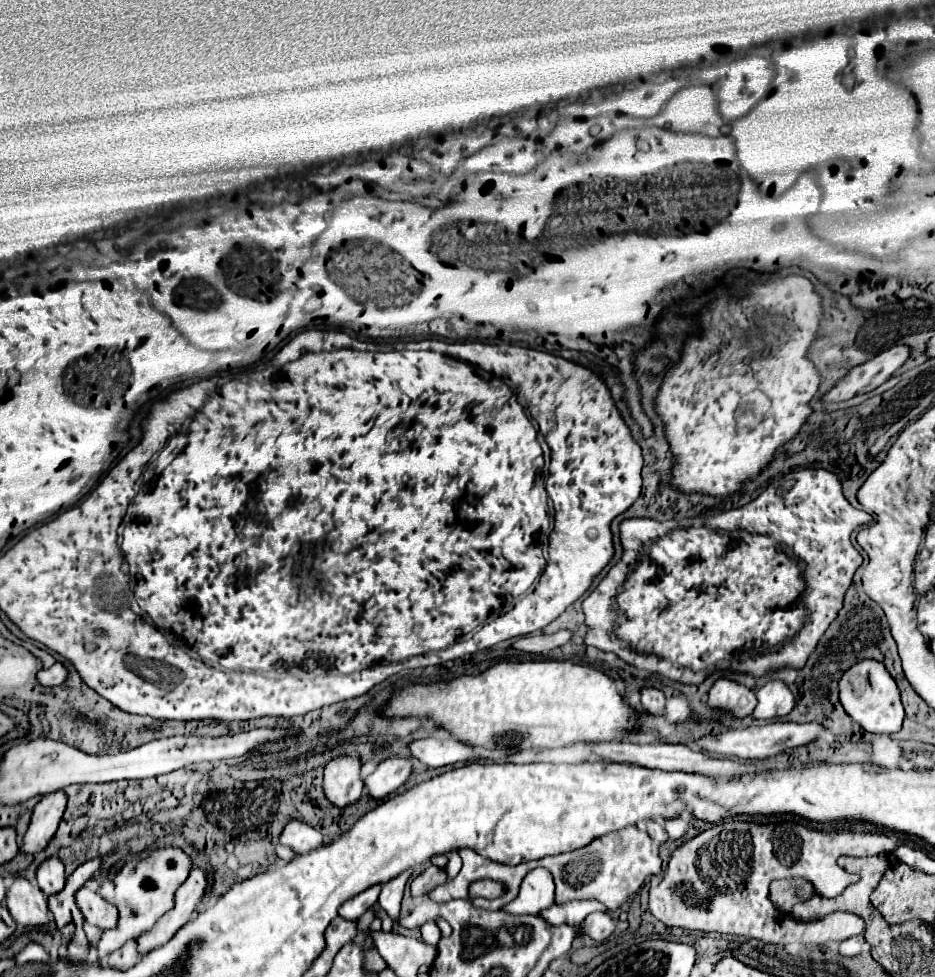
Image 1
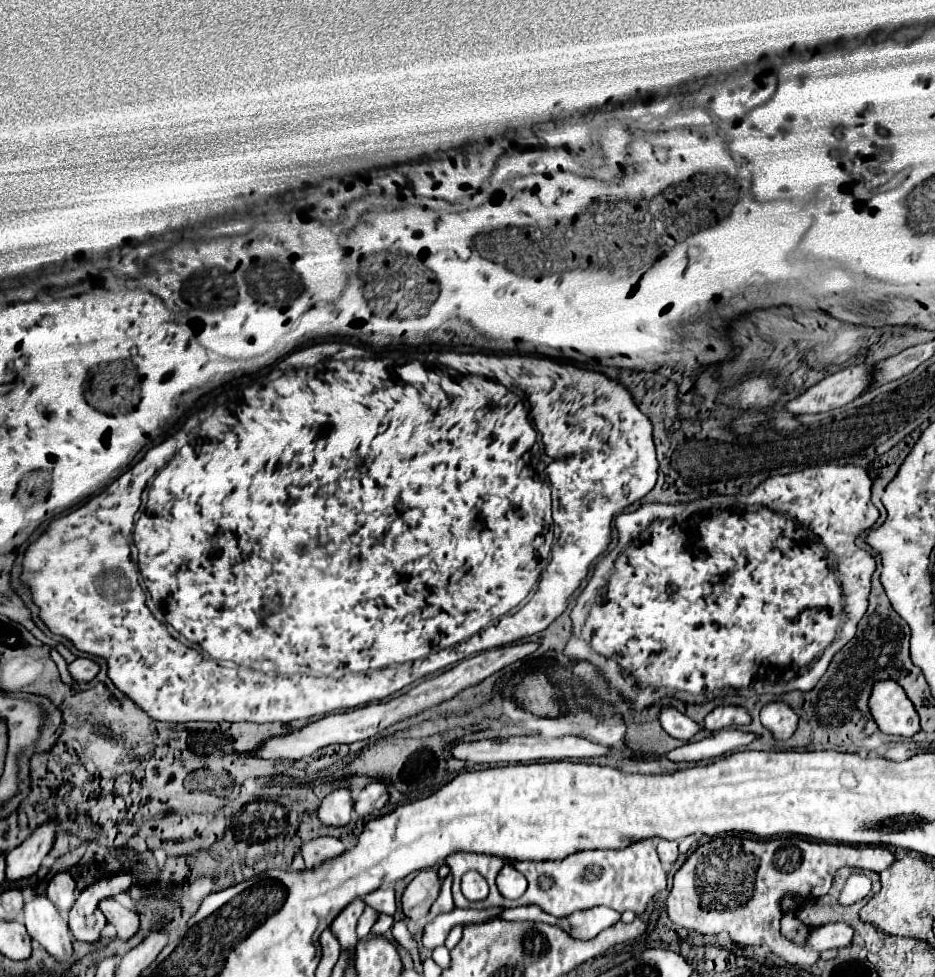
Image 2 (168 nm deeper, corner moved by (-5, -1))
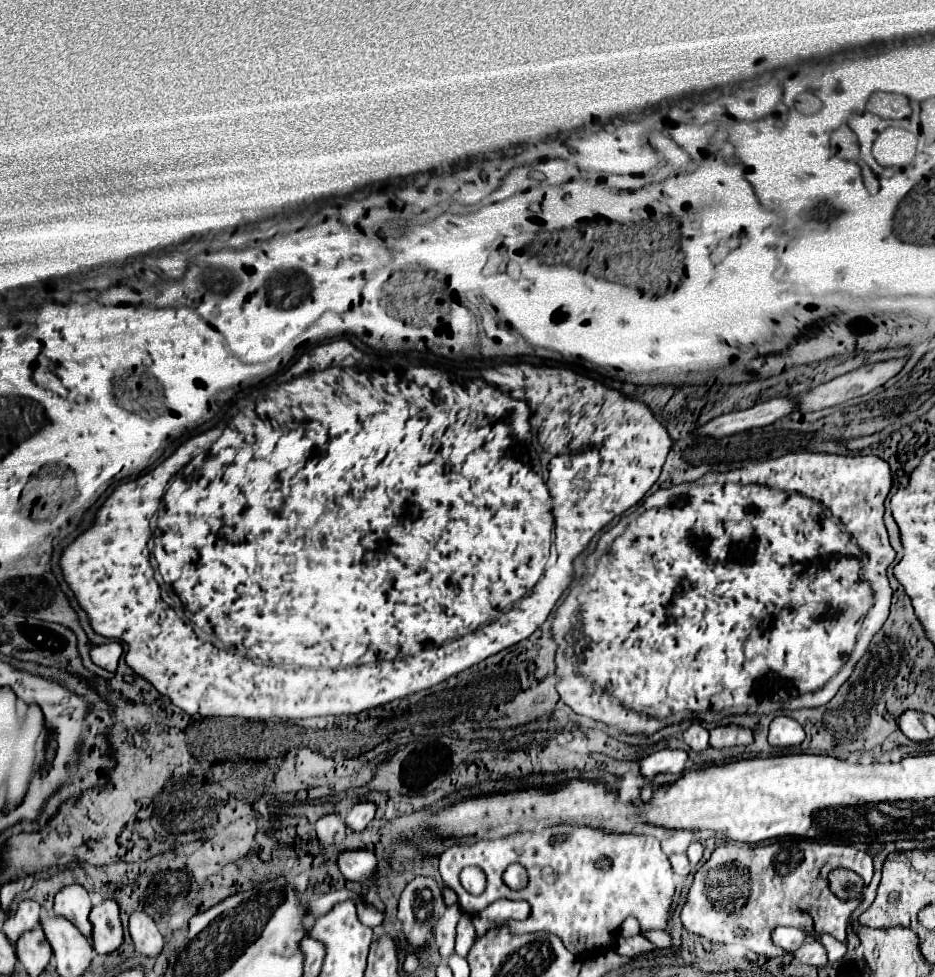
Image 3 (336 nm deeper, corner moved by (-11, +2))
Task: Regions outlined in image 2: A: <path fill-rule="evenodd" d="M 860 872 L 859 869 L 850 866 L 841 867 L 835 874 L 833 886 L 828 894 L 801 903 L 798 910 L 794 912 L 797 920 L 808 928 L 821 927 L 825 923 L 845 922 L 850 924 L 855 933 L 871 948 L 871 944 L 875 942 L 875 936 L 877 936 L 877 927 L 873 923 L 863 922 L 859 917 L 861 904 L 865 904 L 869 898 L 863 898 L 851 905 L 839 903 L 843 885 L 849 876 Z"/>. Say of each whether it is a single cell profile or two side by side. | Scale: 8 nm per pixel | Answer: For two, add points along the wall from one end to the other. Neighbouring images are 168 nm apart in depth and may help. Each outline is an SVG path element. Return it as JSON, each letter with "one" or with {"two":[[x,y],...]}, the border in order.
{"A":"one"}

